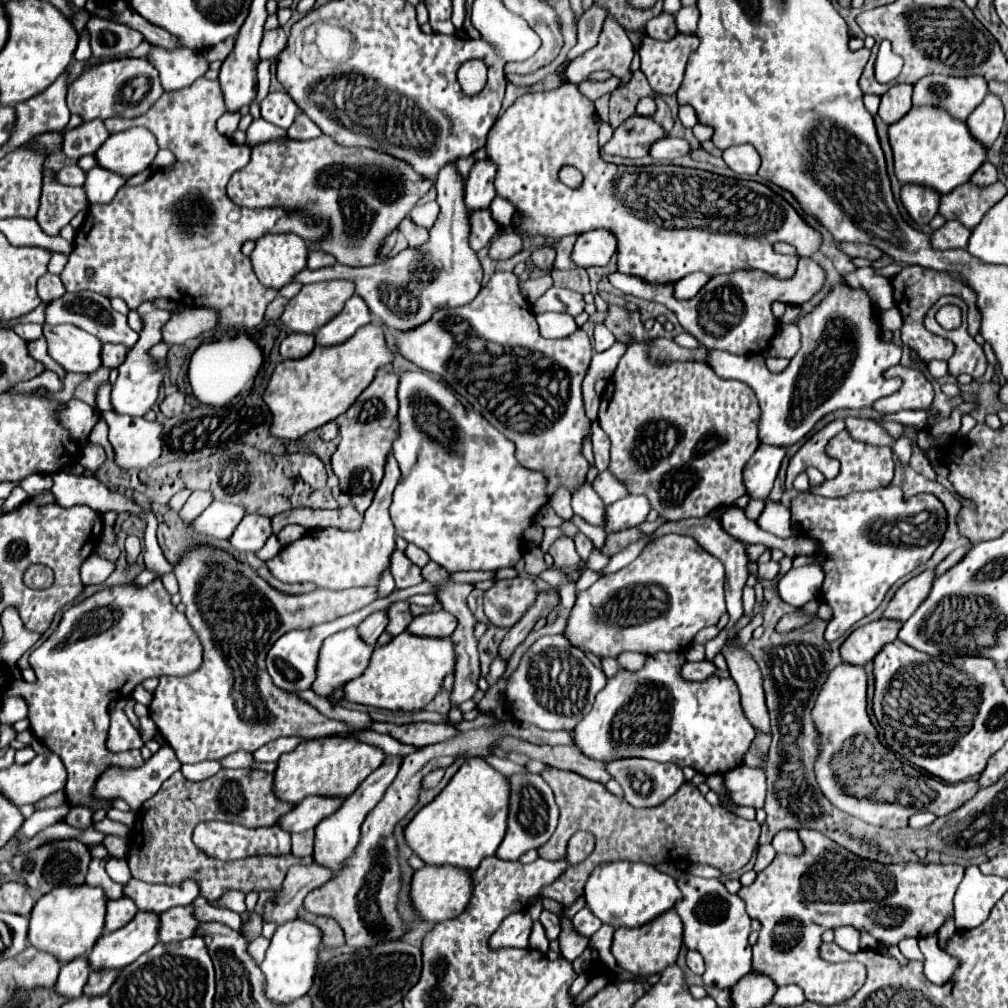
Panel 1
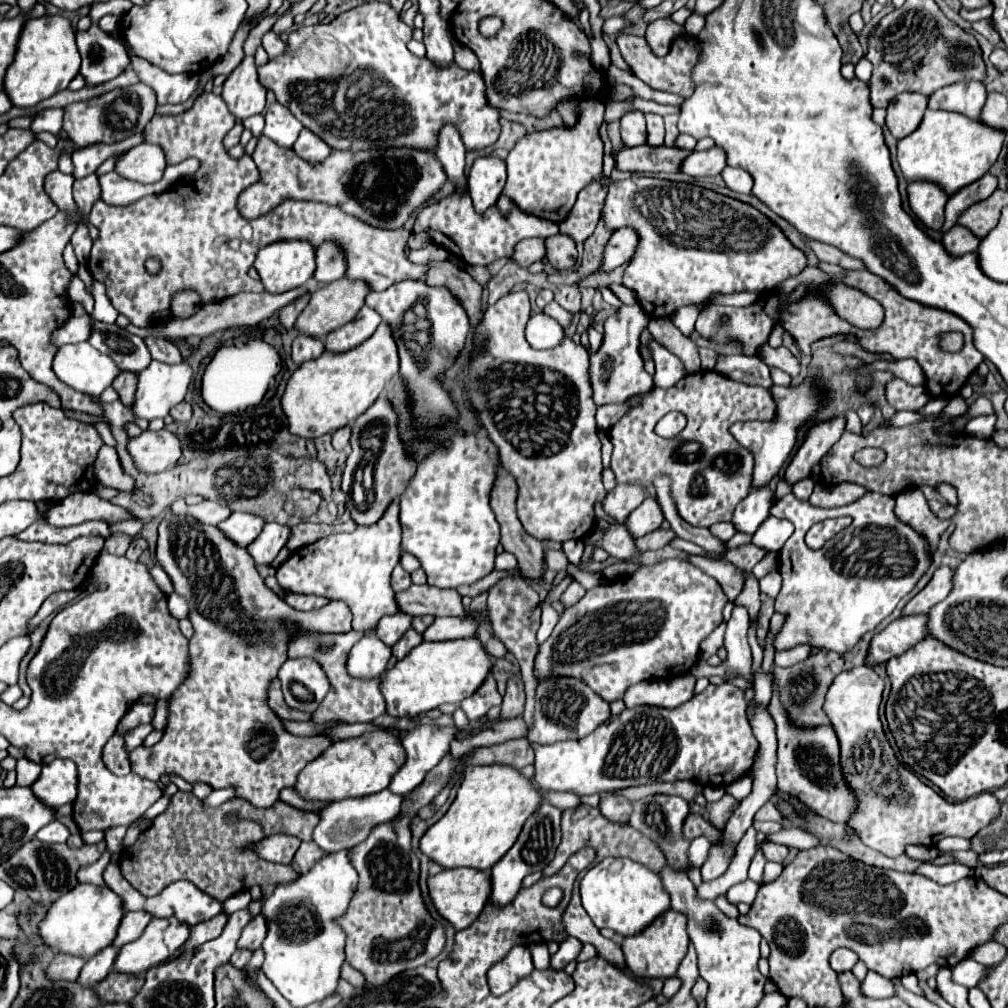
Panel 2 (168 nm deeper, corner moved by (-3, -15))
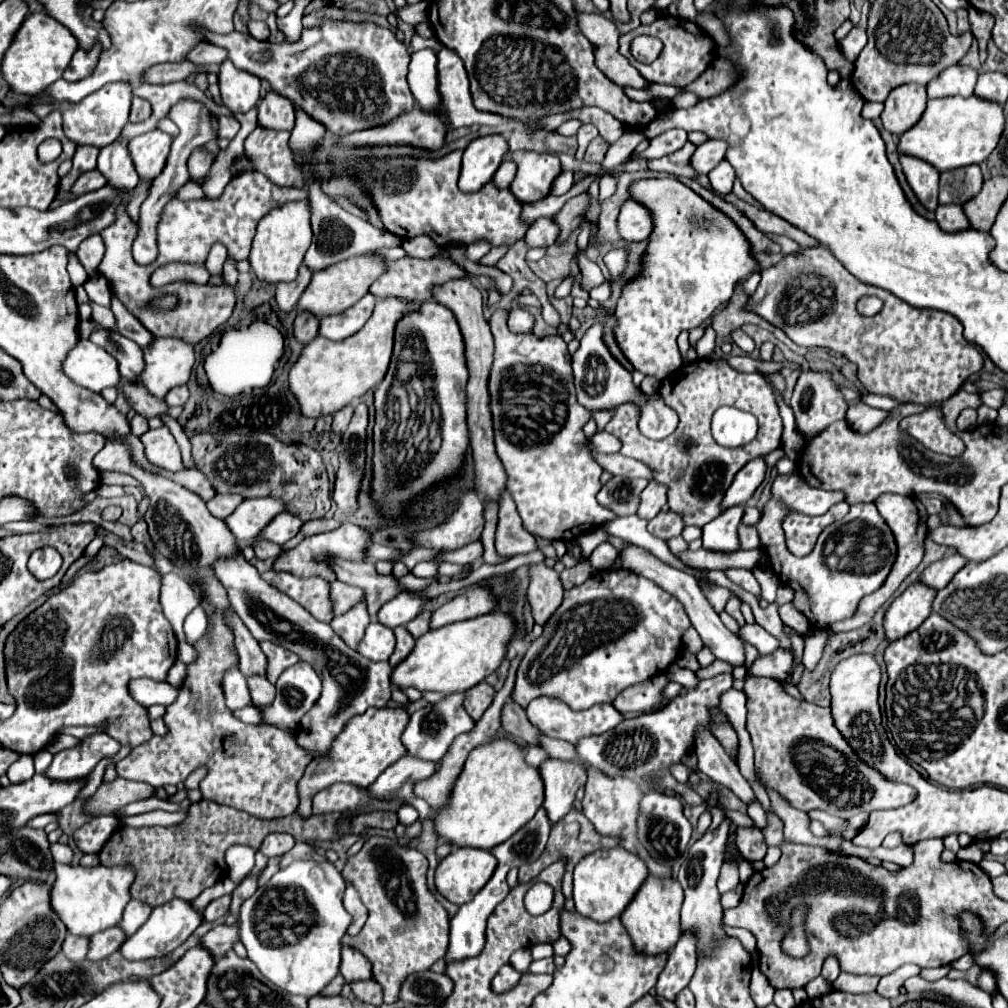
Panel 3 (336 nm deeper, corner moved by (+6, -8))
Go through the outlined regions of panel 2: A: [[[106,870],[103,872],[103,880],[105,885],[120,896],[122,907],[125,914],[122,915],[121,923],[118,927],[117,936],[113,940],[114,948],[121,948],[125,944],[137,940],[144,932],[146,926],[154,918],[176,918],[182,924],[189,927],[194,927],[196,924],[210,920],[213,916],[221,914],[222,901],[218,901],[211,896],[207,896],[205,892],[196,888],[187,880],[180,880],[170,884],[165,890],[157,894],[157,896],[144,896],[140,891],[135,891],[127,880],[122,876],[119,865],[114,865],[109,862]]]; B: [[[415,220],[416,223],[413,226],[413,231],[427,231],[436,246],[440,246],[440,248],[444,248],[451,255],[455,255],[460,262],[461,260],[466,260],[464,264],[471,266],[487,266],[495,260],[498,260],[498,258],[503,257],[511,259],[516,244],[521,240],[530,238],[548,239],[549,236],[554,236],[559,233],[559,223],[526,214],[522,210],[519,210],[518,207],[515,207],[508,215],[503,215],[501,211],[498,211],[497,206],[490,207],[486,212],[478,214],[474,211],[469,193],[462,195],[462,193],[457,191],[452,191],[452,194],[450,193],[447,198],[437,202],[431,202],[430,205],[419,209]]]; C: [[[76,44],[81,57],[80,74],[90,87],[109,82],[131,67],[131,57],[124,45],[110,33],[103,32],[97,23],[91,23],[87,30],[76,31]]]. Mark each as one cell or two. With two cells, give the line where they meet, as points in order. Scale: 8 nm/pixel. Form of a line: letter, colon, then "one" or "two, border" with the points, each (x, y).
A: two, border (125, 911), (143, 910), (152, 916)
B: one
C: one

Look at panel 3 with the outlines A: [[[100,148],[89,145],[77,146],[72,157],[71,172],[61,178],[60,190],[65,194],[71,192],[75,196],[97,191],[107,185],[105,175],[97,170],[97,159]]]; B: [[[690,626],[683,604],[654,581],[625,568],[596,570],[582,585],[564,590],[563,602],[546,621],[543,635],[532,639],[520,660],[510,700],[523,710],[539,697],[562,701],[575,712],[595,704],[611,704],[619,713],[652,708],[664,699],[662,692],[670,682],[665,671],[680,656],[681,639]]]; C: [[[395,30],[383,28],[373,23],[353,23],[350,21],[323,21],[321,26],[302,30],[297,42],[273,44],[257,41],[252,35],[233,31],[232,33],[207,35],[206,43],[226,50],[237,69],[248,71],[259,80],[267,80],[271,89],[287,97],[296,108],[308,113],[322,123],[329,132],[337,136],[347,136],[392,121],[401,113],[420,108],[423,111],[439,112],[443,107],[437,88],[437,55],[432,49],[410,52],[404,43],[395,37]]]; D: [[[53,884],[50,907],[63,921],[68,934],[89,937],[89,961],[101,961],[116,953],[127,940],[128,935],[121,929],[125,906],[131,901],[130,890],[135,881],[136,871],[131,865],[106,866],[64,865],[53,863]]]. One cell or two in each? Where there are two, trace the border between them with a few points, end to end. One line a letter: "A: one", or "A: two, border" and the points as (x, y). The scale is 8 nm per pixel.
A: two, border (96, 168), (83, 172), (73, 182), (71, 191)
B: two, border (664, 672), (659, 672), (647, 680), (631, 684), (611, 703)
C: two, border (412, 52), (407, 65), (406, 81), (415, 106)
D: two, border (119, 926), (116, 925), (100, 930), (90, 938)

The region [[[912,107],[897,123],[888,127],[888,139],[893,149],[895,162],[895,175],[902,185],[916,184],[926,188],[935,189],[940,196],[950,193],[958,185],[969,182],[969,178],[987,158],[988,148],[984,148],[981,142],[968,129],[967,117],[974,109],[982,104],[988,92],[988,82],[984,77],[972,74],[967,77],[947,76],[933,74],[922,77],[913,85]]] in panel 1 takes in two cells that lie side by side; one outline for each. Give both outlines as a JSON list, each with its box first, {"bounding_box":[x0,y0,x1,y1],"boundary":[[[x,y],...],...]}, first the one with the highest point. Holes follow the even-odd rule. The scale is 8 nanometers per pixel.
[{"bounding_box":[913,74,988,121],"boundary":[[[933,74],[916,81],[913,89],[914,107],[939,107],[955,119],[966,121],[970,113],[985,99],[988,82],[976,74],[967,77]]]},{"bounding_box":[888,107,988,196],"boundary":[[[912,107],[897,123],[888,127],[888,139],[893,149],[895,175],[902,185],[916,184],[935,189],[940,196],[950,193],[969,178],[987,158],[988,148],[968,129],[966,121],[955,119],[939,107]]]}]

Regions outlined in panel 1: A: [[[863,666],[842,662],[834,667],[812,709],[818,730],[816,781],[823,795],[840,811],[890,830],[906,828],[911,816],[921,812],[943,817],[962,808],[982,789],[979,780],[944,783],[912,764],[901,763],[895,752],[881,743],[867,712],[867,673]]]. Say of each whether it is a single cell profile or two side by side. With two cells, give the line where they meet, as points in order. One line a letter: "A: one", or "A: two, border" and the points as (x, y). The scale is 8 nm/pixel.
A: one

